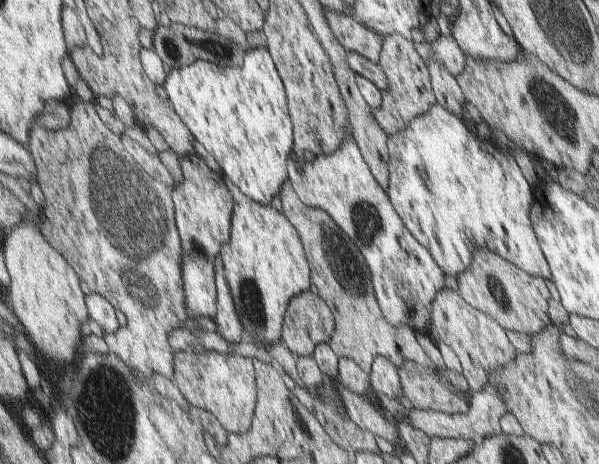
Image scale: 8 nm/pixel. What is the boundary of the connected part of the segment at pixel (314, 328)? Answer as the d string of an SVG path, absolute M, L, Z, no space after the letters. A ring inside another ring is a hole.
M311 290L290 302L282 340L297 358L313 357L321 343L331 344L335 331L336 318L331 307Z

